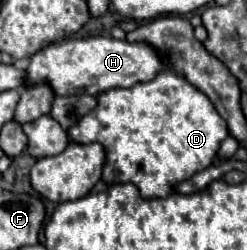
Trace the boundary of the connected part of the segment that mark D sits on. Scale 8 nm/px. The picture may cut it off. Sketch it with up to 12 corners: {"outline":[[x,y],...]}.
{"outline":[[182,75],[100,93],[68,133],[102,181],[168,197],[228,137]]}

